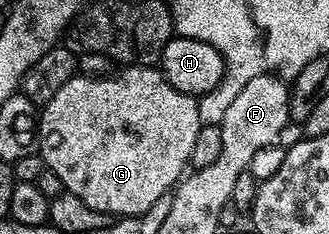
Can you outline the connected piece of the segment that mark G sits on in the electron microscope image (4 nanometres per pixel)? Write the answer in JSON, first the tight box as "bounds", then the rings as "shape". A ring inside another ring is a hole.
{"bounds":[46,66,203,216],"shape":[[[126,66],[119,70],[122,71],[112,75],[111,78],[75,76],[72,80],[68,80],[68,84],[64,84],[64,88],[60,88],[60,92],[56,96],[52,96],[54,101],[54,138],[70,138],[70,142],[74,142],[74,134],[78,134],[78,142],[82,142],[82,134],[86,134],[86,138],[90,138],[90,142],[86,142],[86,146],[50,146],[50,150],[58,150],[58,154],[70,154],[70,158],[50,158],[46,165],[58,162],[58,166],[62,166],[62,170],[57,170],[53,177],[58,182],[62,182],[61,189],[65,193],[80,196],[80,200],[84,200],[94,209],[105,210],[114,216],[141,216],[144,212],[148,212],[148,208],[152,208],[152,204],[156,204],[156,200],[167,197],[177,187],[183,175],[187,173],[192,148],[196,145],[196,136],[203,124],[198,111],[199,99],[193,94],[182,94],[176,88],[172,88],[172,84],[168,84],[168,80],[162,75],[161,69],[153,66]],[[74,114],[78,114],[78,118],[86,118],[86,114],[98,114],[98,118],[102,118],[102,130],[98,130],[98,126],[94,126],[94,130],[90,130],[90,126],[86,126],[86,122],[74,122]]]}

